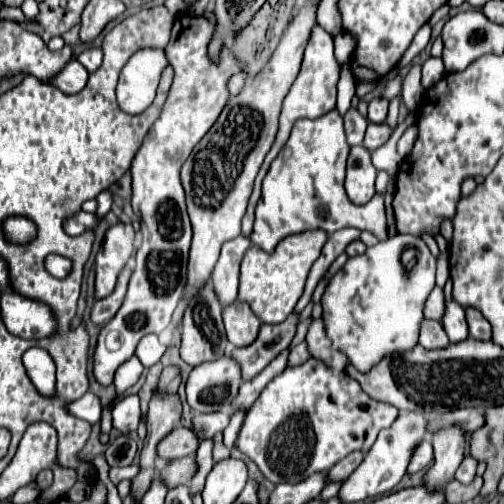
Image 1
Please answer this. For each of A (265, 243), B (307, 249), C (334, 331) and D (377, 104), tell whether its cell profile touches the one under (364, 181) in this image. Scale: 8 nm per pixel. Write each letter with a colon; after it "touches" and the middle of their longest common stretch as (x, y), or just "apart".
A: touches (344, 186)
B: apart
C: apart
D: apart

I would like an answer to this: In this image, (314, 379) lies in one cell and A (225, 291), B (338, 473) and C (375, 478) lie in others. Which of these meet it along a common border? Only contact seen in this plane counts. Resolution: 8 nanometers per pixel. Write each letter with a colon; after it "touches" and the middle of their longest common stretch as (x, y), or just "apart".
A: apart
B: touches (345, 456)
C: touches (380, 430)

